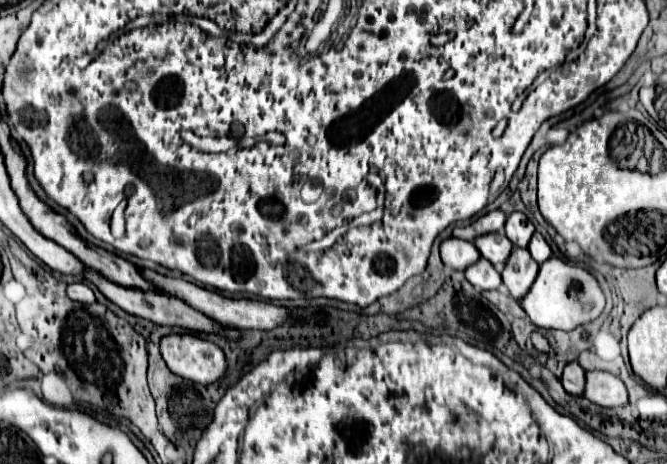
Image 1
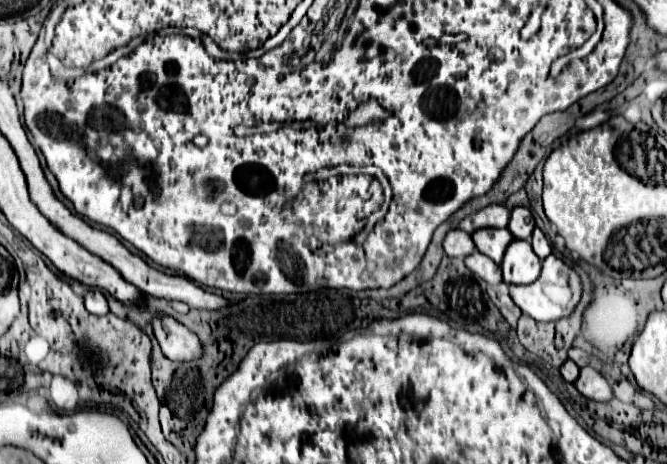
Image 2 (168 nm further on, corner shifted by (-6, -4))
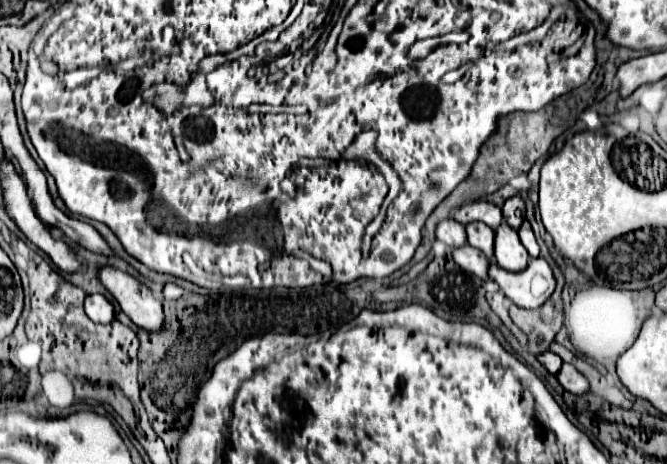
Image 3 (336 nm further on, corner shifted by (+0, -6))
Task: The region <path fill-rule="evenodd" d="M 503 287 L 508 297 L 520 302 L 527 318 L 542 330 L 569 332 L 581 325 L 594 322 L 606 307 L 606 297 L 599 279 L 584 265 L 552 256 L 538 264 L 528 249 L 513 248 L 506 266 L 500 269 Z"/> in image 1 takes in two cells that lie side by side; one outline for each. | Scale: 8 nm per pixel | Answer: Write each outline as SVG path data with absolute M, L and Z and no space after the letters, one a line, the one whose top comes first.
M513 248L510 257L507 257L506 266L500 269L503 287L508 297L522 302L530 291L531 285L536 281L539 264L532 259L528 249Z
M552 256L539 264L536 281L520 305L527 318L542 330L569 332L581 325L594 322L606 307L606 297L599 279L584 265Z

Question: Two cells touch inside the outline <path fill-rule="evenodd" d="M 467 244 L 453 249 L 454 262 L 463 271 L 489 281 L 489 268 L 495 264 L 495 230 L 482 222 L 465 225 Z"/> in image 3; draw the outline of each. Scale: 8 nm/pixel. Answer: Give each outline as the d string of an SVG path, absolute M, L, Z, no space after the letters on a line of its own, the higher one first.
M472 222L465 225L467 244L479 249L491 264L495 264L494 240L495 230L482 222Z
M464 244L462 247L453 249L453 259L463 271L474 274L486 282L489 281L491 261L479 249Z

